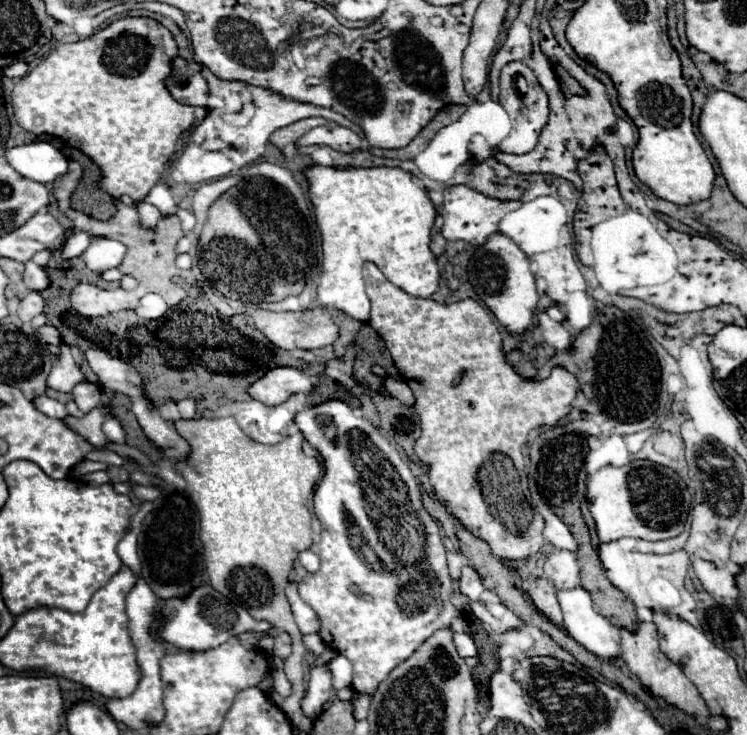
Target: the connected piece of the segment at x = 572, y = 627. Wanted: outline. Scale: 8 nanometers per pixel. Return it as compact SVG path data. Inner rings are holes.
M583 586L557 590L557 600L559 600L561 610L563 610L563 628L565 628L583 648L587 648L589 652L593 652L595 656L605 658L605 660L613 660L613 658L619 656L619 642L617 642L619 630L617 630L613 624L609 624L609 620L605 620L599 612L595 612L593 602L591 602L591 596L589 596L589 592L587 592Z

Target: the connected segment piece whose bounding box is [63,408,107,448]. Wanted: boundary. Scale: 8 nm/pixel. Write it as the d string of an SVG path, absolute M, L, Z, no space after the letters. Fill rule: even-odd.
M95 408L91 410L89 414L85 414L83 418L73 418L73 416L67 416L63 420L69 428L73 428L75 432L79 432L81 436L85 436L93 446L99 446L103 448L107 444L107 438L101 430L101 424L103 424L103 414Z

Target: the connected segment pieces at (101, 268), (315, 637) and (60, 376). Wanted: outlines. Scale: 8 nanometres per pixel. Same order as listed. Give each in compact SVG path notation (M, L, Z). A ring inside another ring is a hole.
M95 238L87 250L81 254L83 262L87 264L89 270L93 272L105 272L109 268L117 268L123 262L127 248L119 240L109 240L109 238Z
M309 634L309 636L305 636L305 650L307 650L307 652L319 656L325 648L327 648L327 646L325 646L325 642L321 640L319 634Z
M61 342L61 344L59 344L59 350L61 350L59 362L53 366L53 372L49 374L47 386L53 388L53 390L67 393L75 388L75 384L87 382L87 378L85 378L85 374L79 370L79 366L75 364L69 346Z

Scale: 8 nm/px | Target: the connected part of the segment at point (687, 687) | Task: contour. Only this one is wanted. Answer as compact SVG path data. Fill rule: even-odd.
M641 622L639 630L635 634L621 630L621 650L623 650L623 660L627 662L629 670L641 680L641 684L645 688L649 688L651 694L661 696L667 704L673 704L675 708L683 710L689 716L695 716L695 718L709 716L709 710L707 710L705 702L701 700L697 688L691 684L691 680L683 674L683 670L675 662L669 662L669 658L659 650L655 624Z

